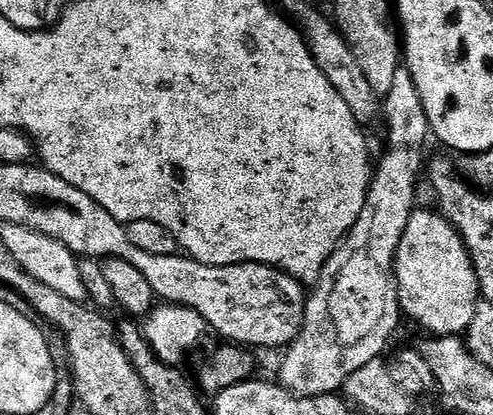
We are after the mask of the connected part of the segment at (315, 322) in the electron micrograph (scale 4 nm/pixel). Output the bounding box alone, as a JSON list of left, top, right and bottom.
[278,67,430,397]

